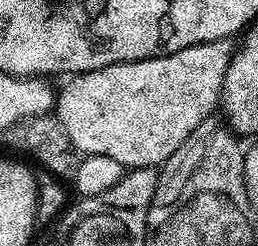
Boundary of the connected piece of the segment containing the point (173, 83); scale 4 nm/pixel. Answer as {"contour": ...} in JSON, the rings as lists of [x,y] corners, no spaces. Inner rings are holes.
{"contour":[[[223,38],[222,40],[214,40],[213,42],[203,42],[202,44],[194,44],[190,48],[182,48],[173,54],[166,56],[158,56],[157,58],[147,58],[146,60],[138,60],[137,62],[119,62],[118,64],[110,64],[106,68],[98,68],[91,70],[85,74],[77,74],[69,77],[68,82],[54,98],[54,117],[60,122],[62,128],[66,132],[66,136],[71,142],[71,146],[79,150],[81,155],[87,156],[97,154],[98,156],[111,156],[113,160],[118,160],[118,164],[122,164],[125,168],[139,168],[142,166],[150,166],[160,168],[165,165],[176,154],[176,149],[180,145],[187,143],[199,131],[203,122],[209,121],[213,117],[212,109],[215,111],[220,103],[220,92],[224,83],[224,76],[229,60],[234,53],[234,42],[232,38]]]}

